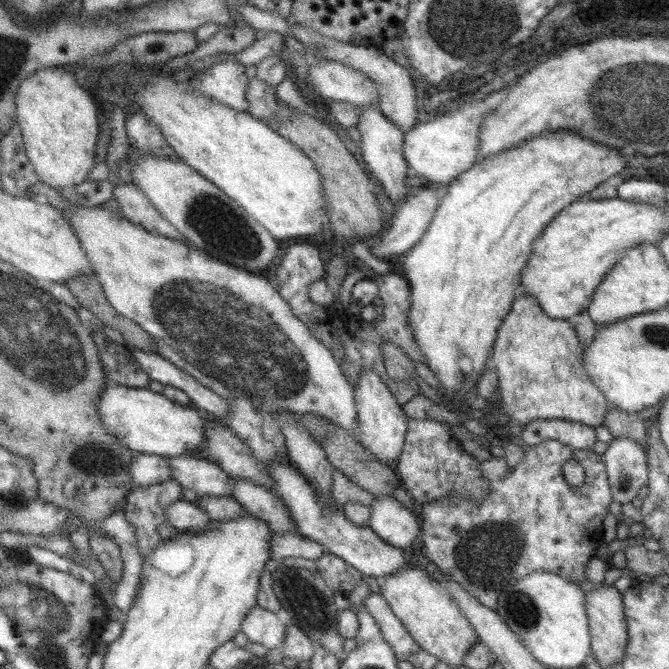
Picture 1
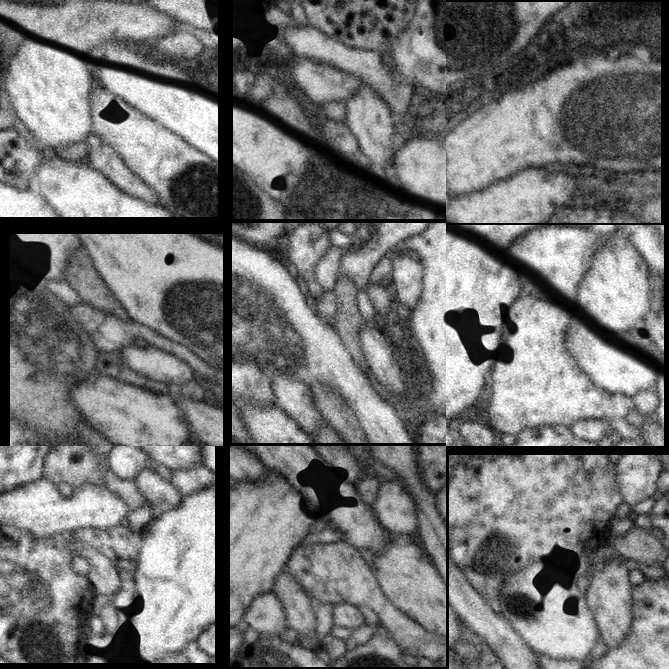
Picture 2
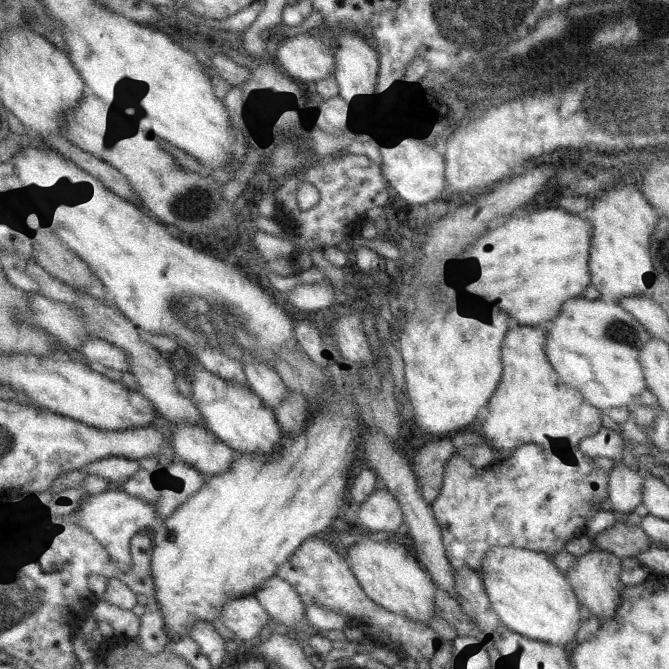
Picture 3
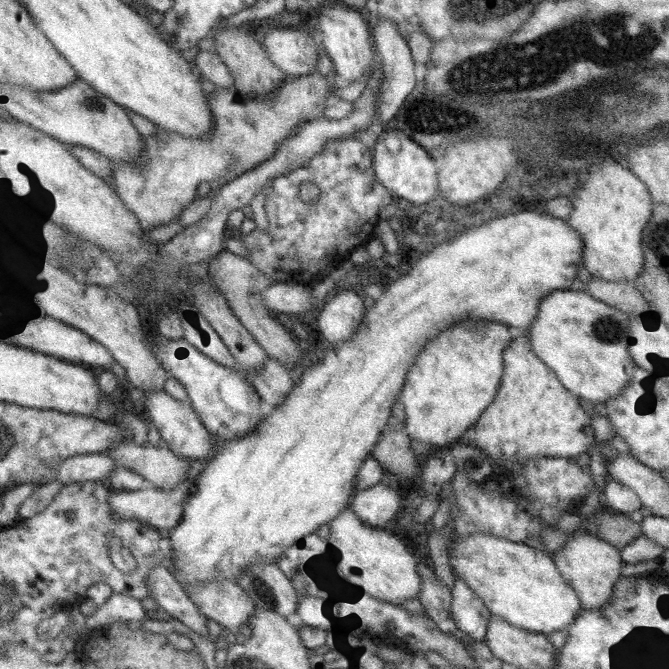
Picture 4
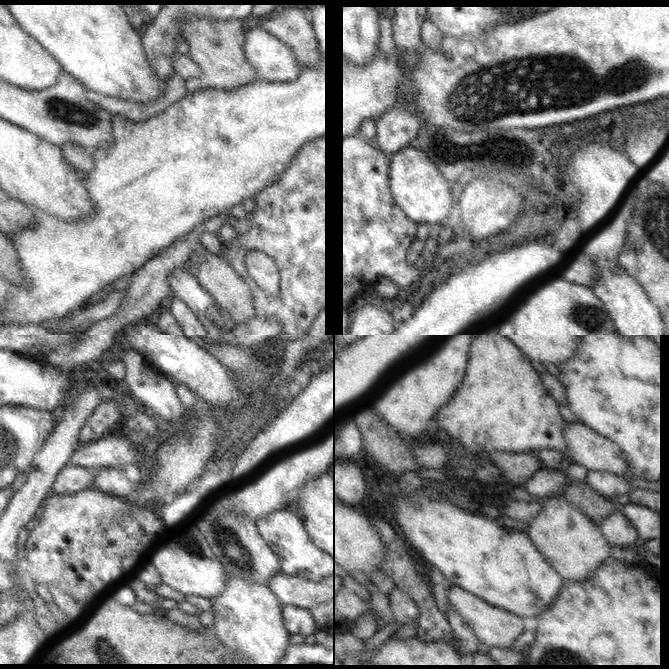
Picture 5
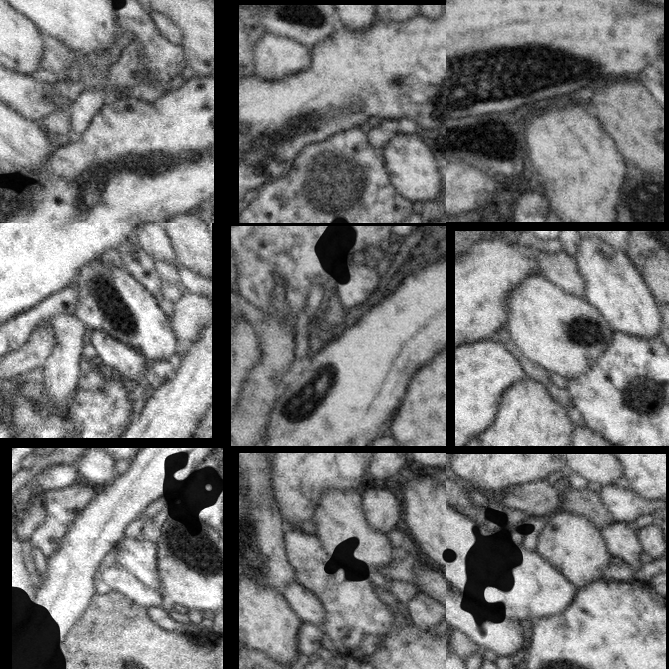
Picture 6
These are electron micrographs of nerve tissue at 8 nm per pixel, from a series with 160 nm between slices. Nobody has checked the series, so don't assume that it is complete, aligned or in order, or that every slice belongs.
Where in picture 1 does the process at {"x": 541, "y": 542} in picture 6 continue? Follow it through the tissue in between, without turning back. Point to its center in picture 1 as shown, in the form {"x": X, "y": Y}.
{"x": 605, "y": 611}

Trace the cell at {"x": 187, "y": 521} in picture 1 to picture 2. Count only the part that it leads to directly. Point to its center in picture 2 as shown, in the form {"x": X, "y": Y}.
{"x": 159, "y": 493}

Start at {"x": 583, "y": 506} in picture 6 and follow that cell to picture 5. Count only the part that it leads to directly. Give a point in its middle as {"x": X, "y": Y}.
{"x": 579, "y": 495}

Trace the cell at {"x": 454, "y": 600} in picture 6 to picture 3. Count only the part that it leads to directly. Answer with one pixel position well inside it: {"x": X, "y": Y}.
{"x": 549, "y": 665}

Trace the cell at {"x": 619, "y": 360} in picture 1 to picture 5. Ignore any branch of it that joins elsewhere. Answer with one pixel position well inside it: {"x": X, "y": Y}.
{"x": 559, "y": 322}

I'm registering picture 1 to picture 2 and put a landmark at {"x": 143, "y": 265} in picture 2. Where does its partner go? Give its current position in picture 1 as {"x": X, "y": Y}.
{"x": 129, "y": 264}

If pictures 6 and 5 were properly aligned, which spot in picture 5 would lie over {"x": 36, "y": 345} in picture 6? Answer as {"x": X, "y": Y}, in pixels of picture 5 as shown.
{"x": 55, "y": 358}

